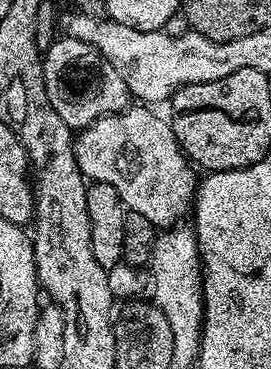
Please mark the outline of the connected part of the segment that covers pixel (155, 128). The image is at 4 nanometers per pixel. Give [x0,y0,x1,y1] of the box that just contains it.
[74,107,197,227]

